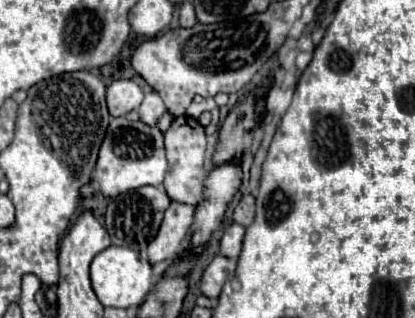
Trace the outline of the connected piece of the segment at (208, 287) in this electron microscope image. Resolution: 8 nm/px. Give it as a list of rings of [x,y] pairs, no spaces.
[[[215,256],[211,260],[211,264],[205,268],[203,272],[203,278],[201,278],[201,292],[209,298],[217,298],[223,284],[225,284],[225,278],[227,278],[227,268],[229,268],[229,258],[225,256]]]

